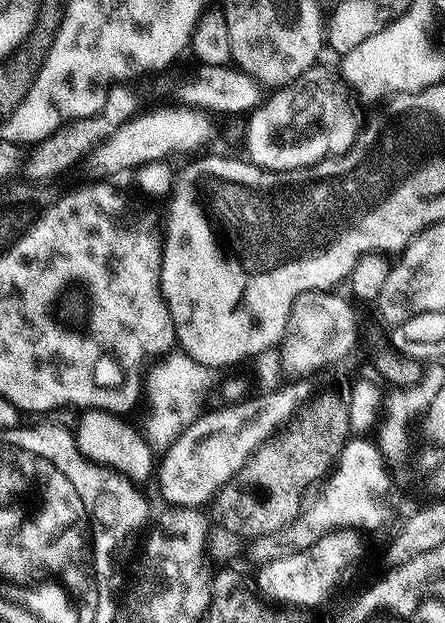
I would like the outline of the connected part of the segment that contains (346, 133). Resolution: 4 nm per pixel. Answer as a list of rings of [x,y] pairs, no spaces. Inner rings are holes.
[[[323,66],[311,68],[293,84],[277,88],[269,96],[272,96],[269,100],[267,97],[252,109],[247,117],[248,128],[246,124],[242,136],[242,141],[248,147],[247,159],[259,168],[275,172],[309,168],[321,160],[341,156],[350,150],[362,130],[354,93],[339,71],[332,69],[331,72]]]

